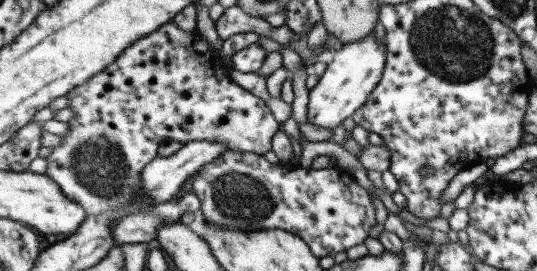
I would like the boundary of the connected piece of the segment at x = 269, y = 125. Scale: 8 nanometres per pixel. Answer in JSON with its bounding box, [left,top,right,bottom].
[46,21,281,216]

